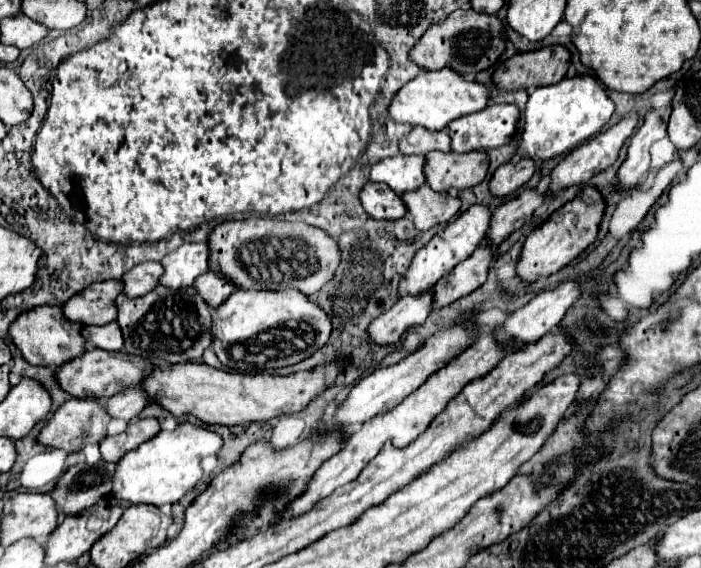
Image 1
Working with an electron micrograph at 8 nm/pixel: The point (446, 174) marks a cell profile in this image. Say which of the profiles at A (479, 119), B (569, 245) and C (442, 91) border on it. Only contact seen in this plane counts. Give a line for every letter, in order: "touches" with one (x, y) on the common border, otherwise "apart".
A: touches (467, 151)
B: apart
C: apart

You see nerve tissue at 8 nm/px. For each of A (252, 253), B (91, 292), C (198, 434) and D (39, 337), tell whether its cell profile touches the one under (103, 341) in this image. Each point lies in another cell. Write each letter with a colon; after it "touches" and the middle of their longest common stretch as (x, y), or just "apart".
A: apart
B: touches (99, 325)
C: apart
D: touches (81, 334)

